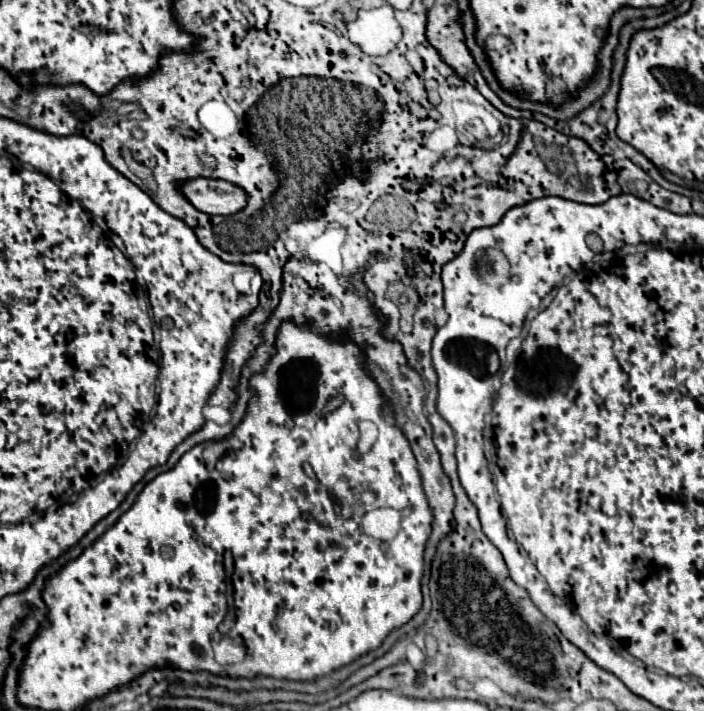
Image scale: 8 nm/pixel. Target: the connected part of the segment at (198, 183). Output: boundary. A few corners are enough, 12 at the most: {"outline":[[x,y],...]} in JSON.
{"outline":[[196,178],[182,186],[206,214],[230,216],[246,208],[236,184]]}

